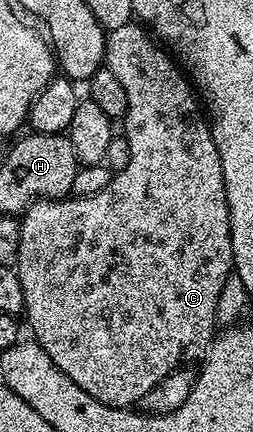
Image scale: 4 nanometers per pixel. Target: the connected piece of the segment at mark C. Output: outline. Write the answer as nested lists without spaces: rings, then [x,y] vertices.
[[[138,21],[120,25],[120,29],[112,29],[108,32],[104,63],[112,73],[116,73],[116,78],[120,80],[120,85],[128,96],[128,113],[122,120],[124,126],[122,134],[128,141],[129,147],[128,165],[124,165],[124,169],[113,172],[108,185],[104,185],[100,193],[64,199],[38,199],[31,203],[20,216],[22,228],[16,270],[20,277],[20,289],[24,289],[26,306],[24,323],[25,326],[26,323],[30,326],[30,331],[34,334],[31,335],[33,342],[38,343],[40,349],[44,349],[48,357],[52,357],[52,365],[56,365],[56,369],[60,369],[64,377],[76,381],[76,385],[80,385],[80,389],[84,389],[88,397],[96,397],[96,401],[109,407],[129,408],[137,404],[134,402],[140,395],[147,396],[171,374],[185,368],[187,366],[185,363],[192,362],[194,354],[215,338],[214,327],[216,328],[218,318],[220,289],[224,289],[224,281],[228,281],[228,277],[233,272],[234,254],[230,236],[230,210],[220,153],[211,135],[207,116],[203,112],[202,115],[198,112],[199,100],[187,76],[180,70],[179,64],[159,46],[155,36]]]

